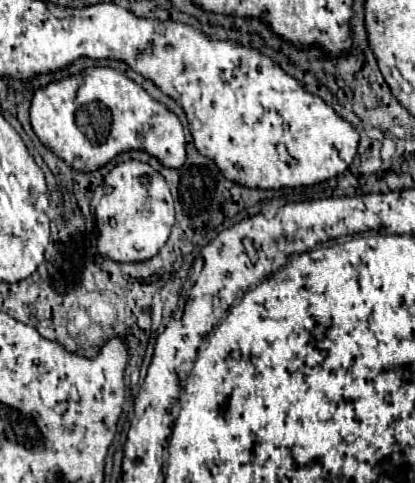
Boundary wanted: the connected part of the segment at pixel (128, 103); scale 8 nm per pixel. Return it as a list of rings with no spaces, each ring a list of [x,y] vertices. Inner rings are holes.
[[[87,67],[77,75],[39,87],[31,101],[31,127],[45,147],[77,171],[99,169],[117,153],[129,149],[143,149],[167,167],[177,169],[185,163],[185,133],[179,117],[163,103],[155,101],[139,83],[111,67]]]

